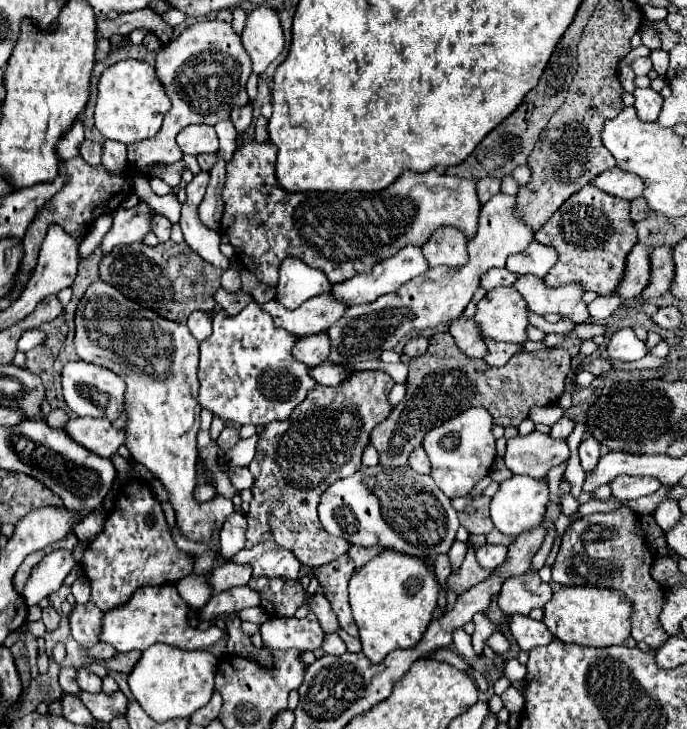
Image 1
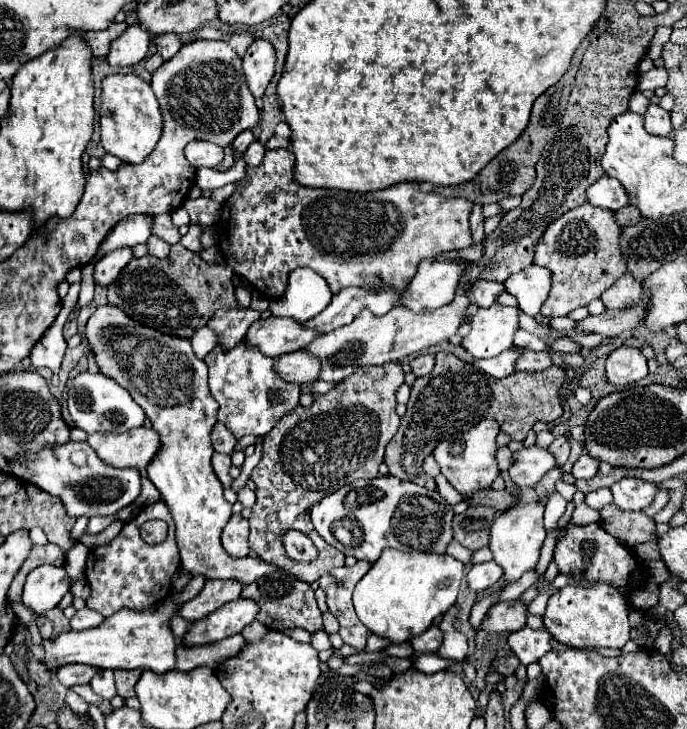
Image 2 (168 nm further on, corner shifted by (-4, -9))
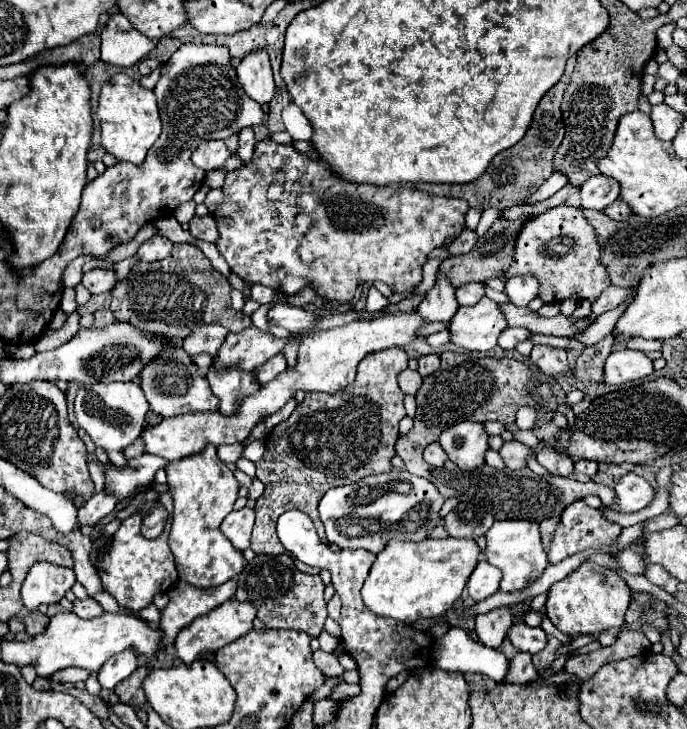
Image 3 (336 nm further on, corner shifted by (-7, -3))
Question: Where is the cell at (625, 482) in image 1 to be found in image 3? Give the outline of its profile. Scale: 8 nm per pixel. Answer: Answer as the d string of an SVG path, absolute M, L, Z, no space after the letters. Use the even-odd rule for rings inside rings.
M629 472L615 486L615 504L607 506L611 512L637 512L653 500L655 492L645 478Z

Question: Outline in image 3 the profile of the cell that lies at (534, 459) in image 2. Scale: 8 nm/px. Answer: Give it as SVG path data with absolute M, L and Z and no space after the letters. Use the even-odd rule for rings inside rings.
M511 440L511 442L505 442L501 446L499 454L501 454L501 458L503 458L503 462L505 462L507 468L521 470L525 466L525 460L531 454L531 450L525 444L517 444L515 440Z

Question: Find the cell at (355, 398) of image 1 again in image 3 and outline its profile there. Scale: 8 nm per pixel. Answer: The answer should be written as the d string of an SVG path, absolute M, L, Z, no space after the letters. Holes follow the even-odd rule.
M387 348L365 356L353 384L337 394L305 394L305 400L295 412L267 434L265 454L255 462L257 478L265 484L265 492L255 506L257 520L249 544L255 554L277 556L285 552L275 534L275 524L283 512L293 508L303 510L315 522L320 539L327 540L317 512L323 494L329 488L353 484L371 474L391 472L399 422L405 416L403 392L397 384L397 376L405 368L407 352L403 348Z

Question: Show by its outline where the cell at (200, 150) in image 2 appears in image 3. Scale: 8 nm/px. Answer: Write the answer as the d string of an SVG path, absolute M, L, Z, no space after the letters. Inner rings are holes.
M213 140L213 142L203 142L191 156L193 164L203 170L215 170L227 162L231 152L227 150L223 140Z

